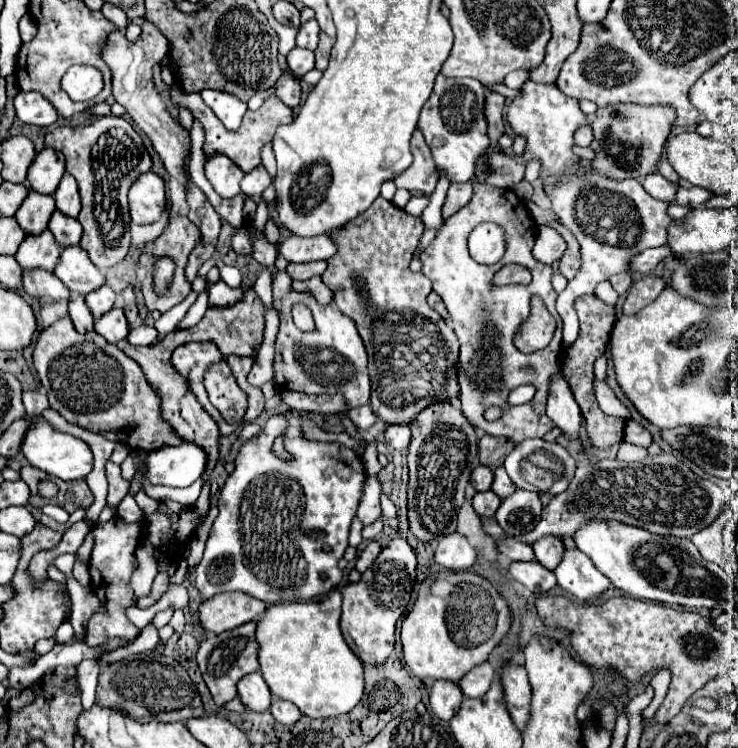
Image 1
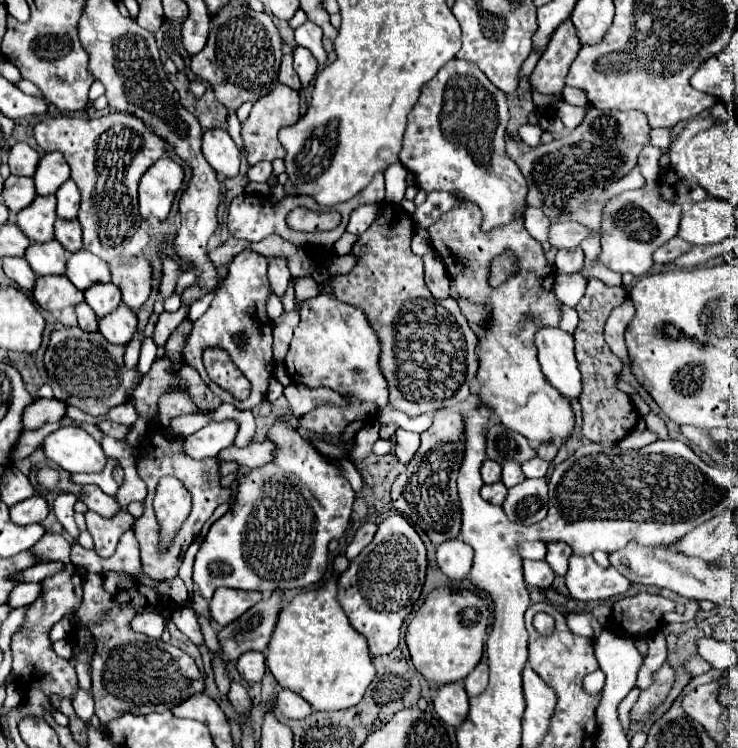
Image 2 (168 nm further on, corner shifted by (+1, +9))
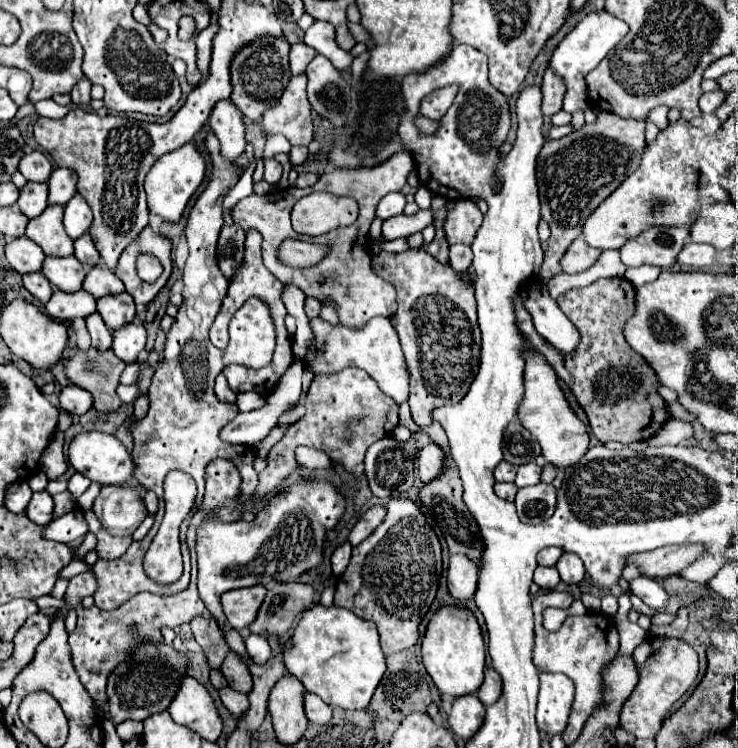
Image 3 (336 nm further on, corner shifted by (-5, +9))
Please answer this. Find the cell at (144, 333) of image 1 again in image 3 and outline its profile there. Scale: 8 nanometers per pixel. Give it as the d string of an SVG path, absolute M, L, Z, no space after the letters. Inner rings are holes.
M134 362L134 364L126 366L124 372L122 372L122 376L120 376L120 382L122 382L122 384L132 384L132 382L136 382L136 380L138 380L138 372L140 372L140 362Z

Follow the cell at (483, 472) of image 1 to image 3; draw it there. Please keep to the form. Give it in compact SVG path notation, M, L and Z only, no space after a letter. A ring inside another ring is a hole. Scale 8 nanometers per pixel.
M500 462L494 470L494 476L496 476L496 482L512 482L516 478L516 466L508 464L508 462Z

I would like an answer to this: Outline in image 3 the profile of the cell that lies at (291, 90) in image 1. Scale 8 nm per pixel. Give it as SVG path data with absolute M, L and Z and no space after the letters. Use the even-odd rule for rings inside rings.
M304 42L294 44L294 46L290 48L290 70L292 70L292 74L294 74L294 76L302 74L314 56L316 56L316 50L314 50L314 48L306 46Z

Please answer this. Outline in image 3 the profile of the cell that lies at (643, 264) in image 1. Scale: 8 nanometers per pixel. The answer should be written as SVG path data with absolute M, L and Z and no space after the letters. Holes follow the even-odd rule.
M688 242L682 252L678 254L678 264L684 266L694 266L694 268L704 268L704 266L712 266L716 262L716 248L712 248L710 244L694 244Z

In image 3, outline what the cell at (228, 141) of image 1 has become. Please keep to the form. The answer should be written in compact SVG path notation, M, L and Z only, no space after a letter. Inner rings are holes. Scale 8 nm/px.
M306 74L292 76L278 104L264 112L260 128L264 136L284 134L292 146L308 146L312 142L312 116L306 96Z

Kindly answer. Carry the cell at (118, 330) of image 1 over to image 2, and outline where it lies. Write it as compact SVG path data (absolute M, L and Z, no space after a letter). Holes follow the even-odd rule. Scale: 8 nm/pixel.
M120 304L116 312L100 320L100 332L110 344L126 346L136 336L136 330L138 330L138 318L126 304Z

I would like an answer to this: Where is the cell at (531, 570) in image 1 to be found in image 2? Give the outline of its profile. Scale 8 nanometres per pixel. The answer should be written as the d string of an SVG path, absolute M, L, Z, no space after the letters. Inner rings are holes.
M524 560L524 576L526 576L526 582L536 588L550 588L554 580L554 572L544 560L542 562Z

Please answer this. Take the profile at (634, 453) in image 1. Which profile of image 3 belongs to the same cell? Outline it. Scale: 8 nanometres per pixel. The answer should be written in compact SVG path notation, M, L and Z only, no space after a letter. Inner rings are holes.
M668 420L666 426L660 428L658 434L654 434L648 440L648 446L664 446L664 444L682 444L690 440L694 434L692 426L682 420Z

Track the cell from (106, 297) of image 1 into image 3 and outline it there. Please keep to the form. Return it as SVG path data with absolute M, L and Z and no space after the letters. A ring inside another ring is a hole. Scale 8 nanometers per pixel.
M120 292L118 296L104 296L98 300L98 312L110 330L116 330L134 320L134 300L128 292Z

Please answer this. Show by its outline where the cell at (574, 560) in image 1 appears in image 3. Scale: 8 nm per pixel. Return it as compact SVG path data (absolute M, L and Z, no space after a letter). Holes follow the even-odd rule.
M640 576L640 578L630 580L628 582L628 590L630 590L630 594L640 596L654 610L664 608L666 602L668 602L668 594L662 590L662 586L656 580L648 578L648 576Z

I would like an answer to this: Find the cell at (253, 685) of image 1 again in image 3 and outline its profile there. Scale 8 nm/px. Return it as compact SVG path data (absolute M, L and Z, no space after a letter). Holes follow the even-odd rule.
M250 634L250 636L246 636L244 642L246 642L248 656L250 656L258 666L266 664L268 658L272 656L272 654L270 654L270 646L268 646L268 642L266 642L264 636L254 636L254 634Z

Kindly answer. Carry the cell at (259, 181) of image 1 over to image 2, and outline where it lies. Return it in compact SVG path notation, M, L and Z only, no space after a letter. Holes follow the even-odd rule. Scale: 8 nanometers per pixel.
M258 162L248 170L250 182L266 182L270 176L272 176L272 162Z

